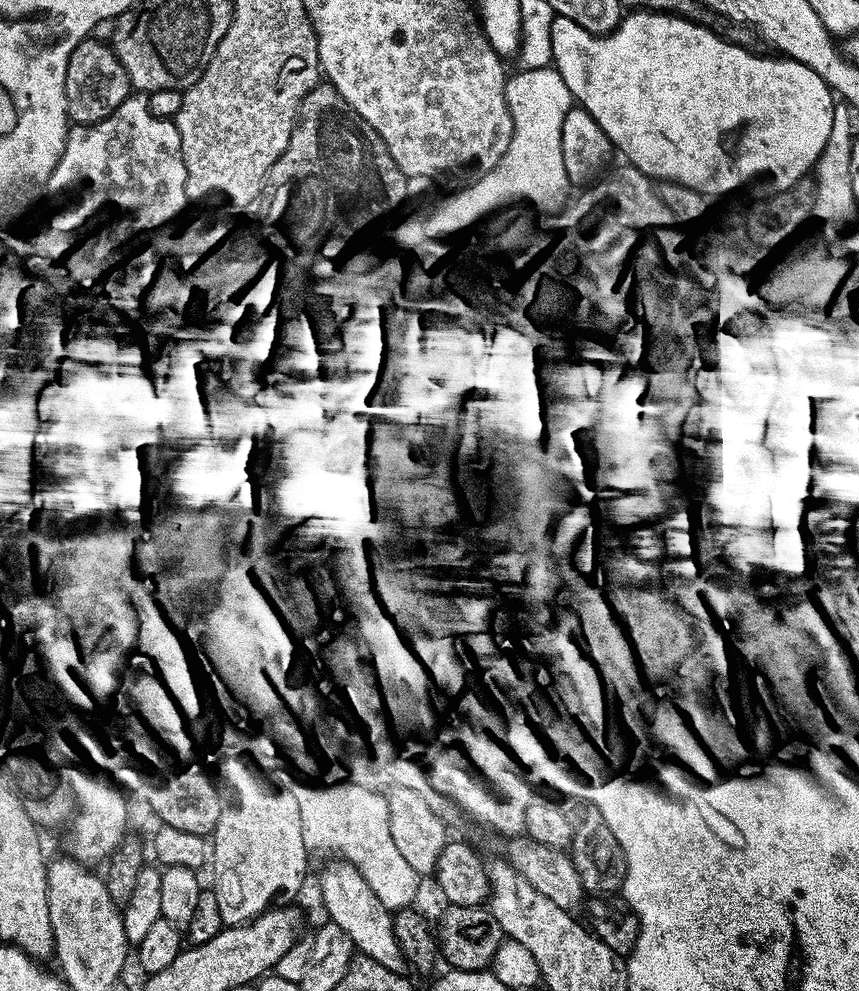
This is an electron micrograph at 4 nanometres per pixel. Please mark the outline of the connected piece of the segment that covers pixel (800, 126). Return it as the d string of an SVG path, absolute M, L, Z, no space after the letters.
M632 10L621 19L617 28L602 36L588 32L578 22L570 22L570 18L558 16L550 26L550 44L552 46L552 64L558 74L562 74L562 82L566 82L566 90L570 90L573 101L594 118L598 126L606 134L611 147L620 151L629 165L645 173L653 181L669 180L682 186L690 186L690 190L698 190L706 198L724 196L727 192L736 192L743 184L756 180L761 176L768 183L769 193L784 192L794 187L799 180L805 179L820 161L822 150L826 150L826 138L830 138L830 126L834 126L836 104L834 93L828 83L810 66L802 66L802 62L772 56L755 56L747 52L740 44L731 44L723 40L716 32L703 28L703 23L673 16L670 12L650 12Z

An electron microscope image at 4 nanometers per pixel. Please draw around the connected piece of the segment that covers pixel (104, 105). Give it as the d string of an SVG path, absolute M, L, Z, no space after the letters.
M96 39L83 40L74 54L70 54L70 62L66 66L66 110L73 125L96 124L99 120L105 120L133 91L115 47Z

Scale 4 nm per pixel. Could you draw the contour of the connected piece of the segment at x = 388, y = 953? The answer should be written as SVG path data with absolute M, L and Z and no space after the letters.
M340 858L333 859L320 872L320 896L324 899L324 908L328 911L327 919L342 926L352 940L352 947L357 953L382 962L386 970L403 973L406 968L405 957L394 938L392 912L384 908L374 894L374 890L356 872L356 869Z

